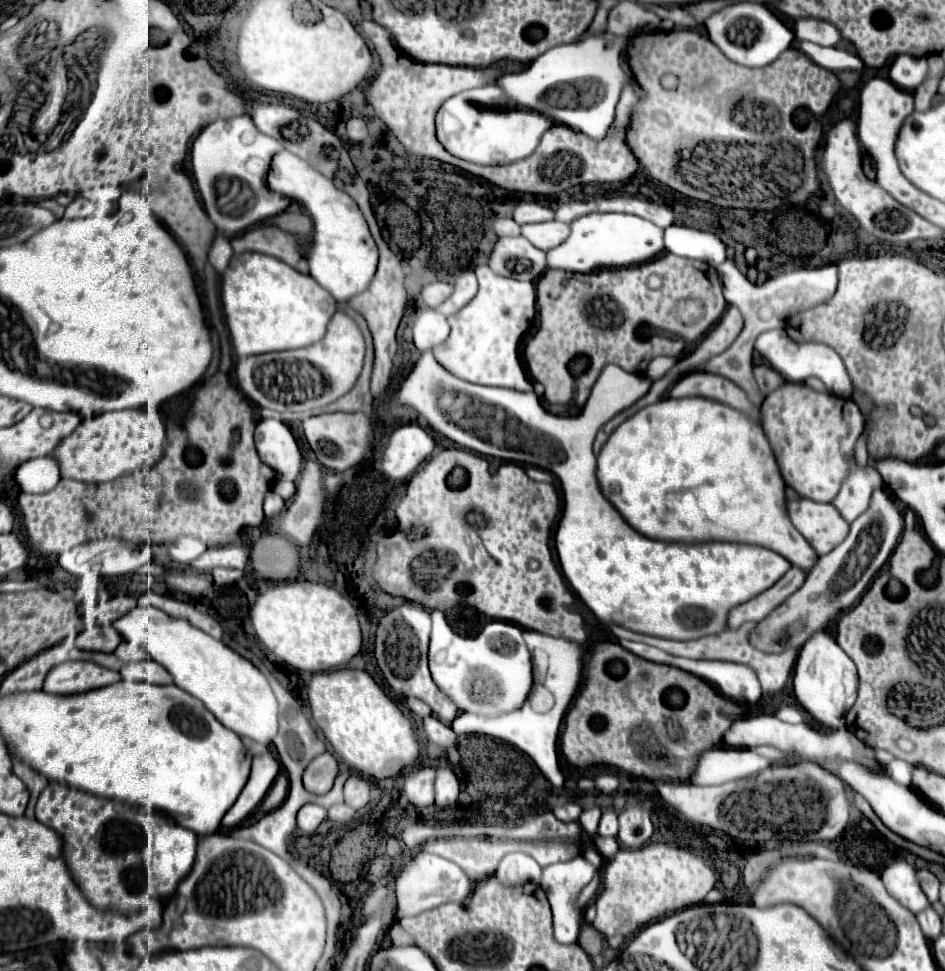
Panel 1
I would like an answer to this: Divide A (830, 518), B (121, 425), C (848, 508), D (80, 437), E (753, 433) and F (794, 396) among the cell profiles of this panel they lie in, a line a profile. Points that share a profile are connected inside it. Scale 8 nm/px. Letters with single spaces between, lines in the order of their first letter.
A
B D
C
E
F

